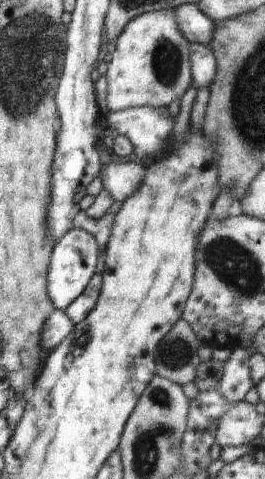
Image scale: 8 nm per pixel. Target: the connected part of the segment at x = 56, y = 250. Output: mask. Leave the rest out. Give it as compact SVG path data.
M73 228L53 245L53 252L47 276L47 292L53 302L54 309L66 310L85 292L96 272L99 252L97 240L80 228Z

